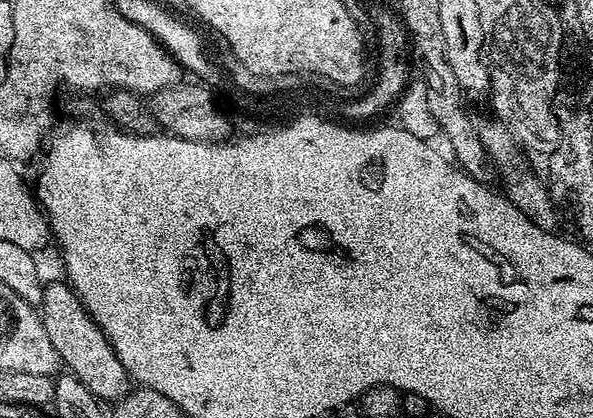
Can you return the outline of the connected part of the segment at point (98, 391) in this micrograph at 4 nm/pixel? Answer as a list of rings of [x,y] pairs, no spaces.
[[[67,282],[61,284],[44,284],[44,299],[42,301],[42,315],[46,334],[50,334],[50,342],[54,342],[54,350],[58,350],[61,365],[71,375],[76,376],[101,402],[119,402],[130,391],[130,377],[114,346],[106,338],[106,334],[94,322],[87,308],[80,300],[80,295]]]

